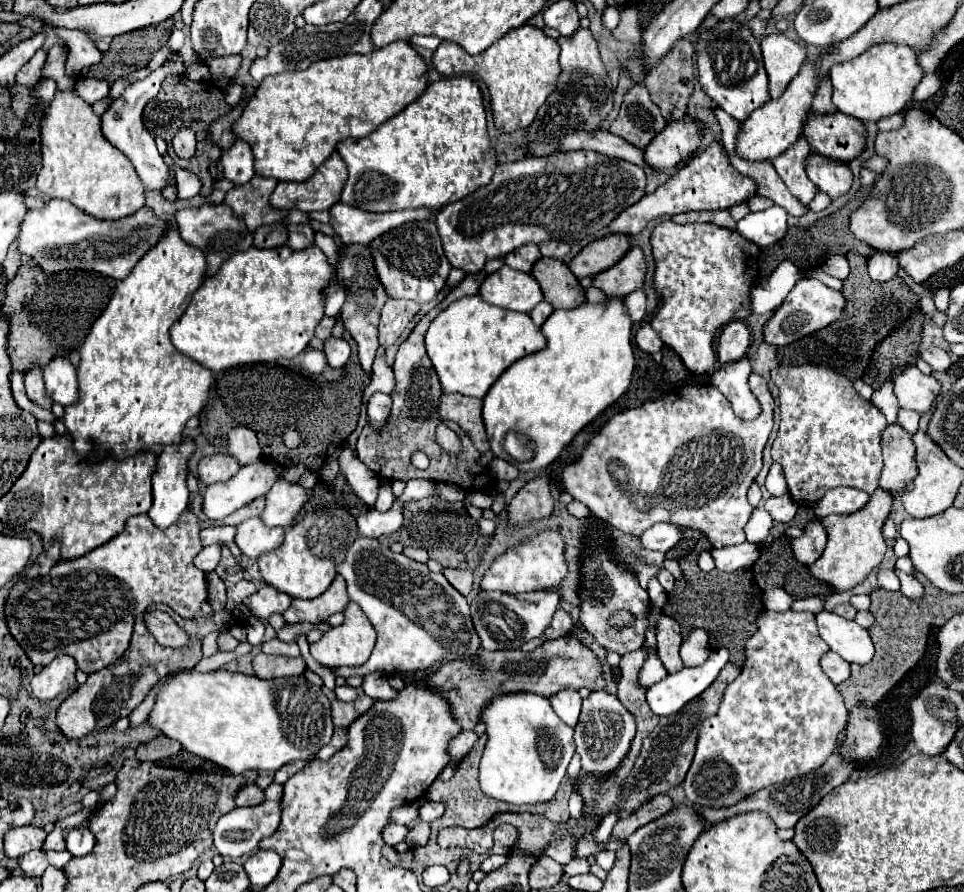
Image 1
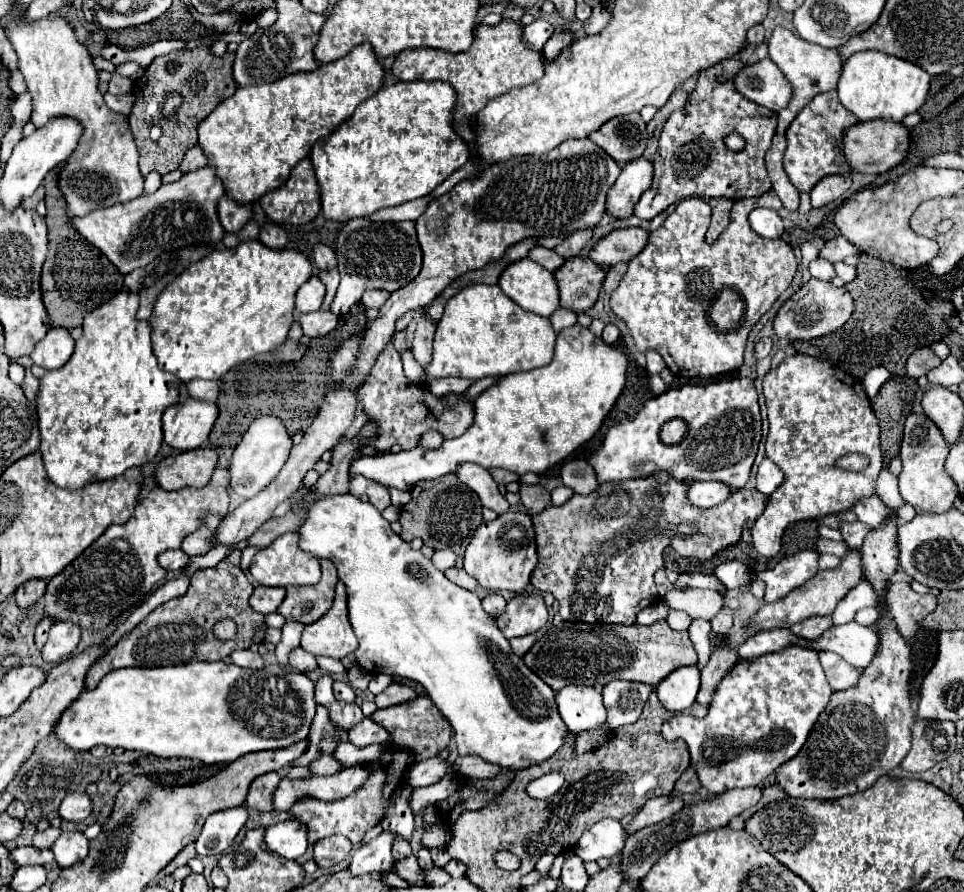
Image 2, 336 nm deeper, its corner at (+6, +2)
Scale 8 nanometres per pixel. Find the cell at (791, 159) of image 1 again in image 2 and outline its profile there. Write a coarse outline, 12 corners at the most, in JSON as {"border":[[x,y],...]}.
{"border":[[836,90],[786,130],[784,170],[800,192],[850,174],[842,138],[858,118]]}

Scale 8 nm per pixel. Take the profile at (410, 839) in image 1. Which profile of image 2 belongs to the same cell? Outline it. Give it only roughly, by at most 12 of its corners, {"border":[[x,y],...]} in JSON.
{"border":[[434,824],[422,838],[424,848],[444,848],[450,828]]}

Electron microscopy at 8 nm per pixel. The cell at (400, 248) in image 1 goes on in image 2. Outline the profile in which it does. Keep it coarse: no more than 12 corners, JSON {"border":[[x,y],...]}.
{"border":[[354,218],[336,240],[332,314],[422,266],[414,222]]}

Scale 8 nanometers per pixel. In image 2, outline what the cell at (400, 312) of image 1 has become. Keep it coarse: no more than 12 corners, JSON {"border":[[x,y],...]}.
{"border":[[366,290],[362,304],[366,308],[382,308],[388,300],[386,290]]}

